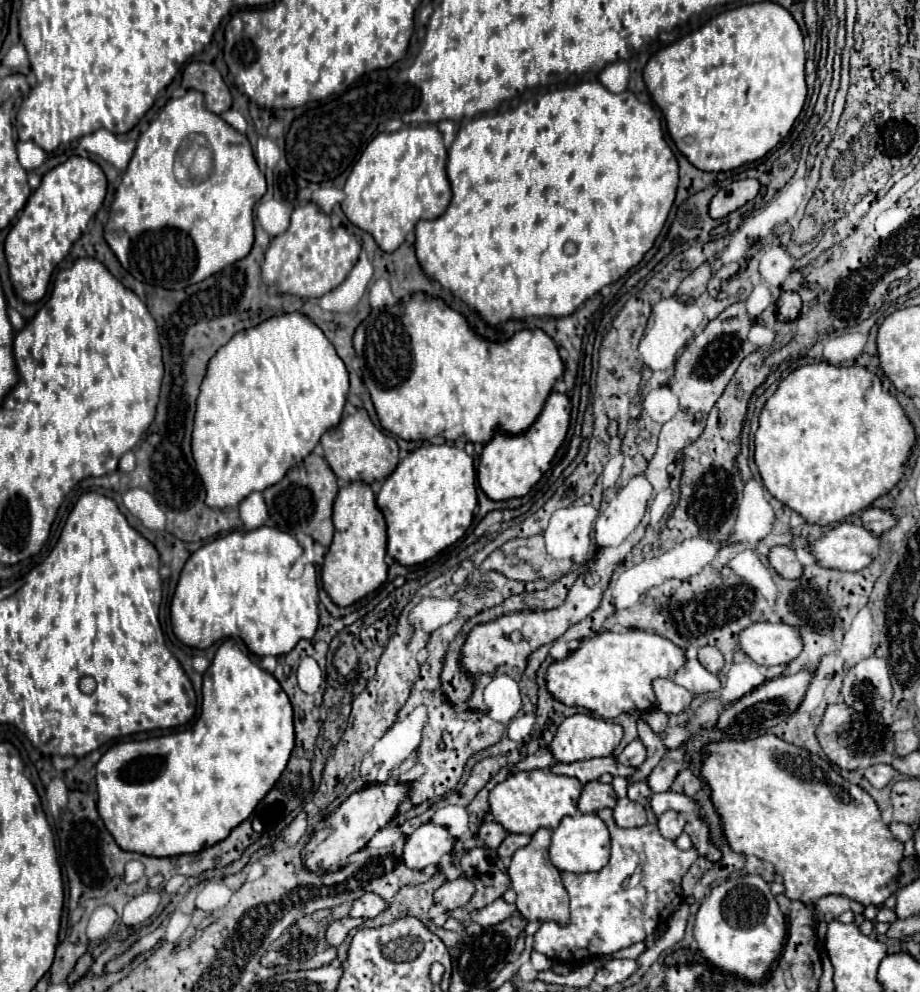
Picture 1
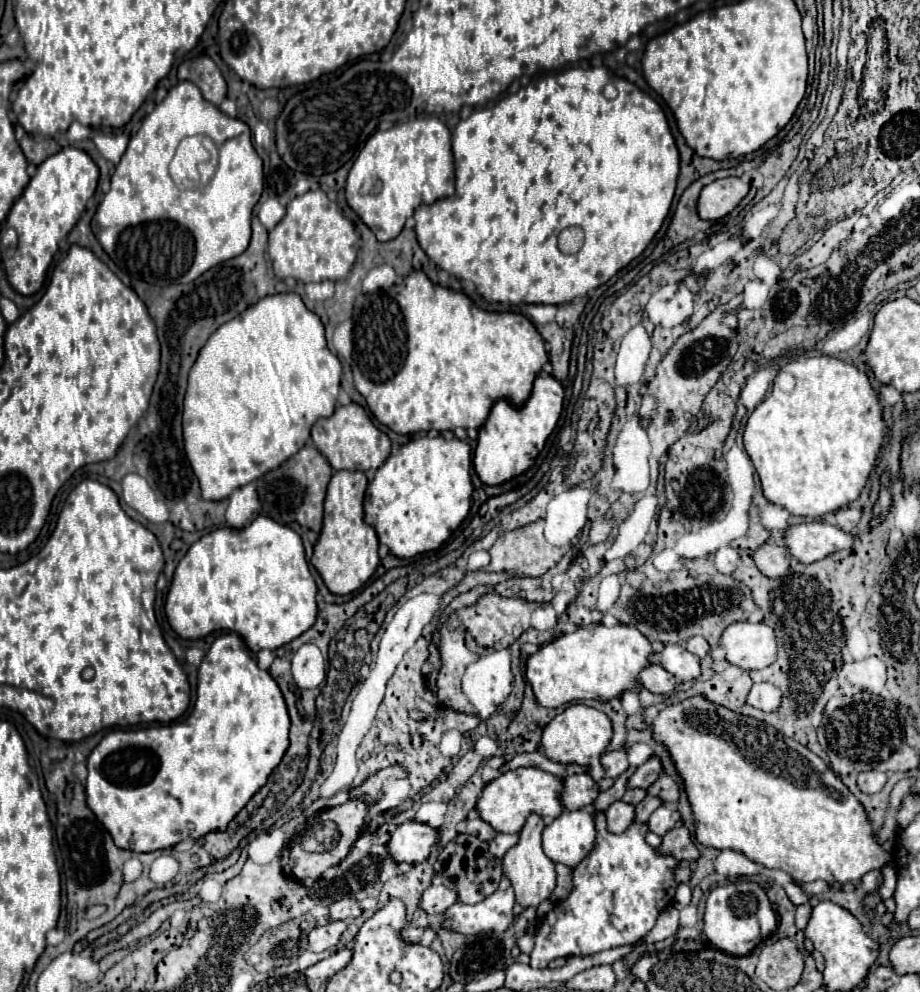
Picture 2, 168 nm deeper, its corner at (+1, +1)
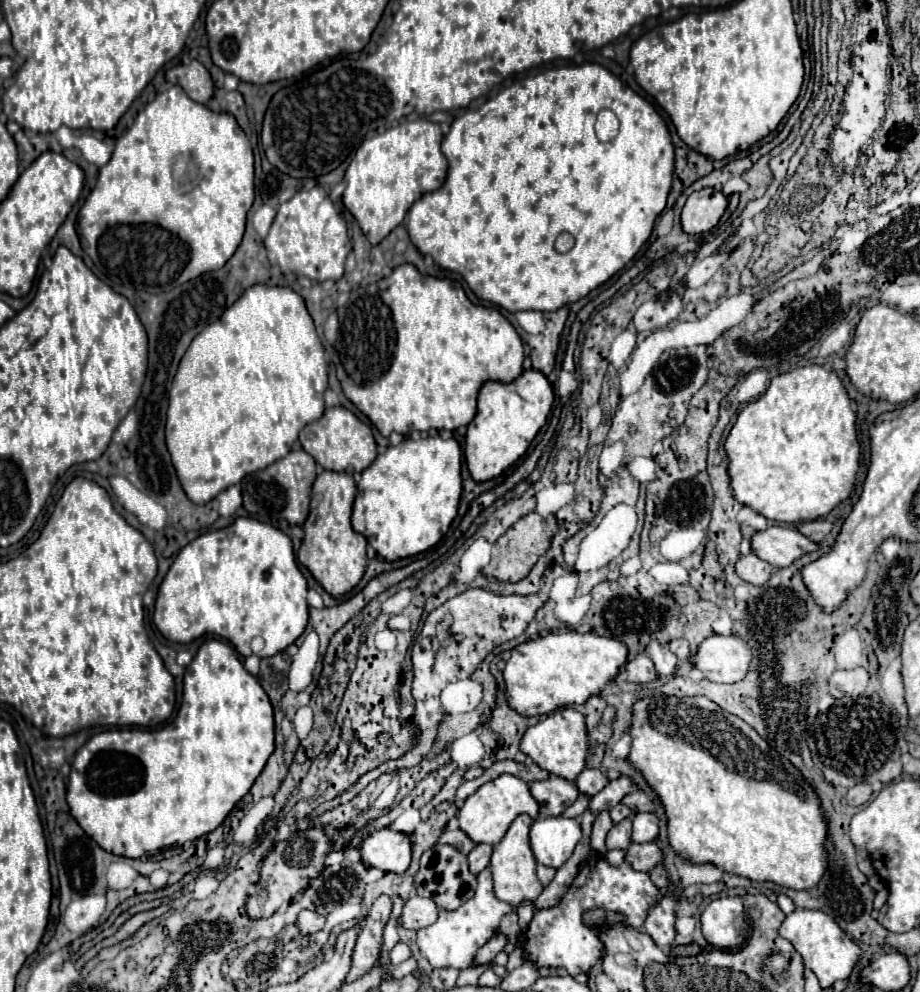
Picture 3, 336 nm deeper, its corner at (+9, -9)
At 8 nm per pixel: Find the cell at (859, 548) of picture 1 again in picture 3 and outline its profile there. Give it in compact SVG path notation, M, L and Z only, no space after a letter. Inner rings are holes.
M768 526L766 530L754 532L750 538L752 552L770 562L774 568L786 568L804 552L816 550L818 544L802 536L794 526Z

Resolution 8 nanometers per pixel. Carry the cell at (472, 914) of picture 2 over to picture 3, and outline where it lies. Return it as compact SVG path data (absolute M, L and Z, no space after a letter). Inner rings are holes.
M486 868L478 874L476 892L468 902L464 902L456 910L440 910L438 920L432 926L418 930L418 938L416 938L418 950L430 962L432 968L464 970L472 964L476 952L498 932L498 924L500 924L502 916L508 912L514 912L514 906L494 898L492 874Z

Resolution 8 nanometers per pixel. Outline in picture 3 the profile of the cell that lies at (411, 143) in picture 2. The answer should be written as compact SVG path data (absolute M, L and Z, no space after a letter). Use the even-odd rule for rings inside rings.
M426 118L398 124L384 134L364 140L356 150L346 170L344 206L358 220L370 244L378 244L398 224L402 224L408 208L424 194L438 190L446 180L448 162L440 150L442 130L440 124Z

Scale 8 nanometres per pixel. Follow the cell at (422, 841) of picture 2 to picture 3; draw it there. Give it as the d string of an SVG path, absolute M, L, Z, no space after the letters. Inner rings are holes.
M390 828L374 830L360 844L360 858L366 866L384 872L406 872L412 858L412 842L408 834Z

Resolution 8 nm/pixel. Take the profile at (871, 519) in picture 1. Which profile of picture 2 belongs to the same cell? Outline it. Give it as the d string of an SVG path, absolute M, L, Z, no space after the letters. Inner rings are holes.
M842 508L836 512L836 526L840 526L846 532L852 532L860 522L862 512L858 508Z

